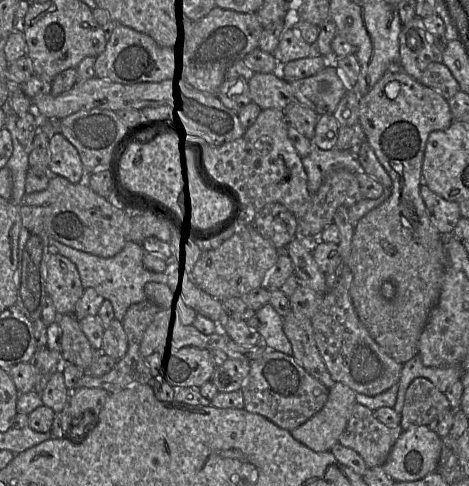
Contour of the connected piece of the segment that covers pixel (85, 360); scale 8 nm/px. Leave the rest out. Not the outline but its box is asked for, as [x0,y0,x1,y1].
[56,314,99,370]

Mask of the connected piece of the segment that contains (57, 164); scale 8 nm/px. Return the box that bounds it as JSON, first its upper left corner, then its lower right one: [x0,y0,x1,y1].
[50,133,84,183]

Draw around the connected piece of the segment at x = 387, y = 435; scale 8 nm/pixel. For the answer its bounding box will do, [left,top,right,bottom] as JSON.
[338,402,402,468]

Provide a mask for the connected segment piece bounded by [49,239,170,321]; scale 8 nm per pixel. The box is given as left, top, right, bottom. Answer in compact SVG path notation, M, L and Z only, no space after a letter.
M49 239L50 252L59 253L71 260L77 267L80 280L84 289L93 288L105 300L110 301L113 306L115 319L121 321L128 309L136 302L146 300L144 286L148 282L166 283L170 275L164 272L153 272L147 270L142 262L144 253L143 247L135 242L128 241L125 247L115 256L109 258L99 257L90 253L76 250L60 242Z

